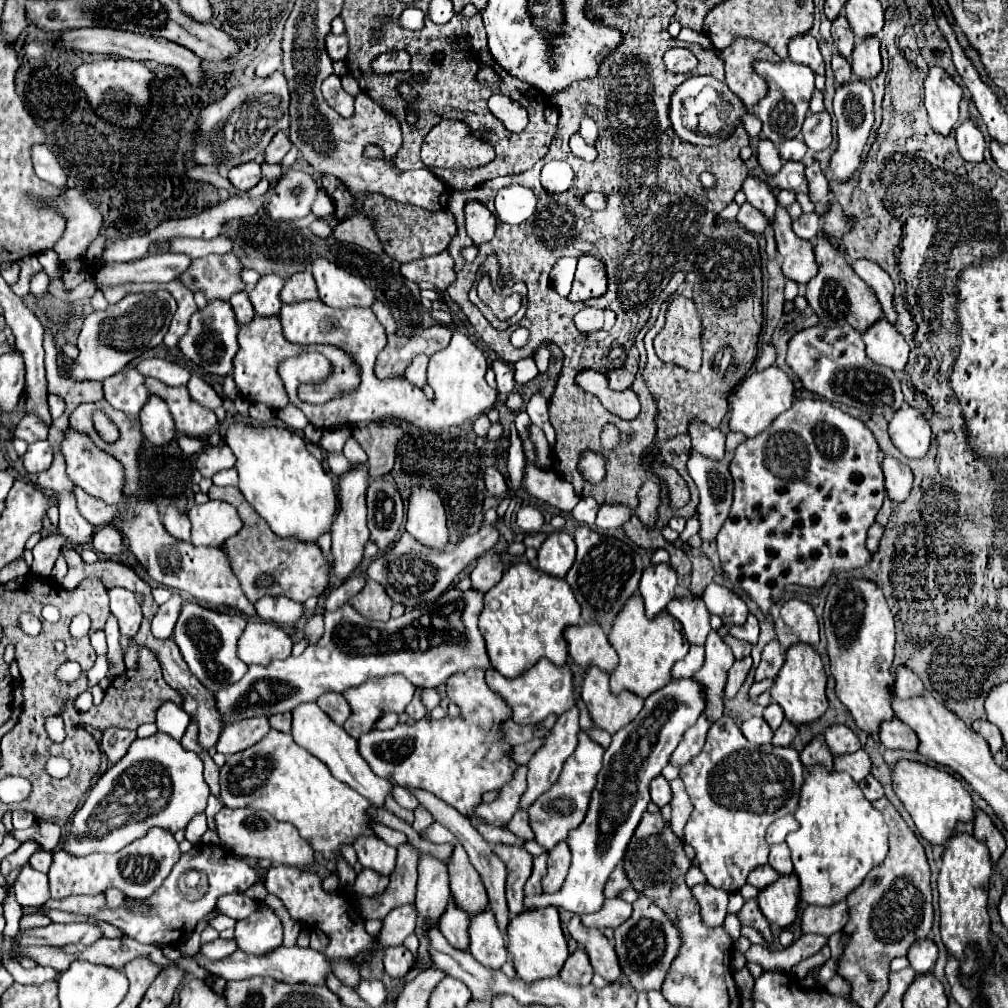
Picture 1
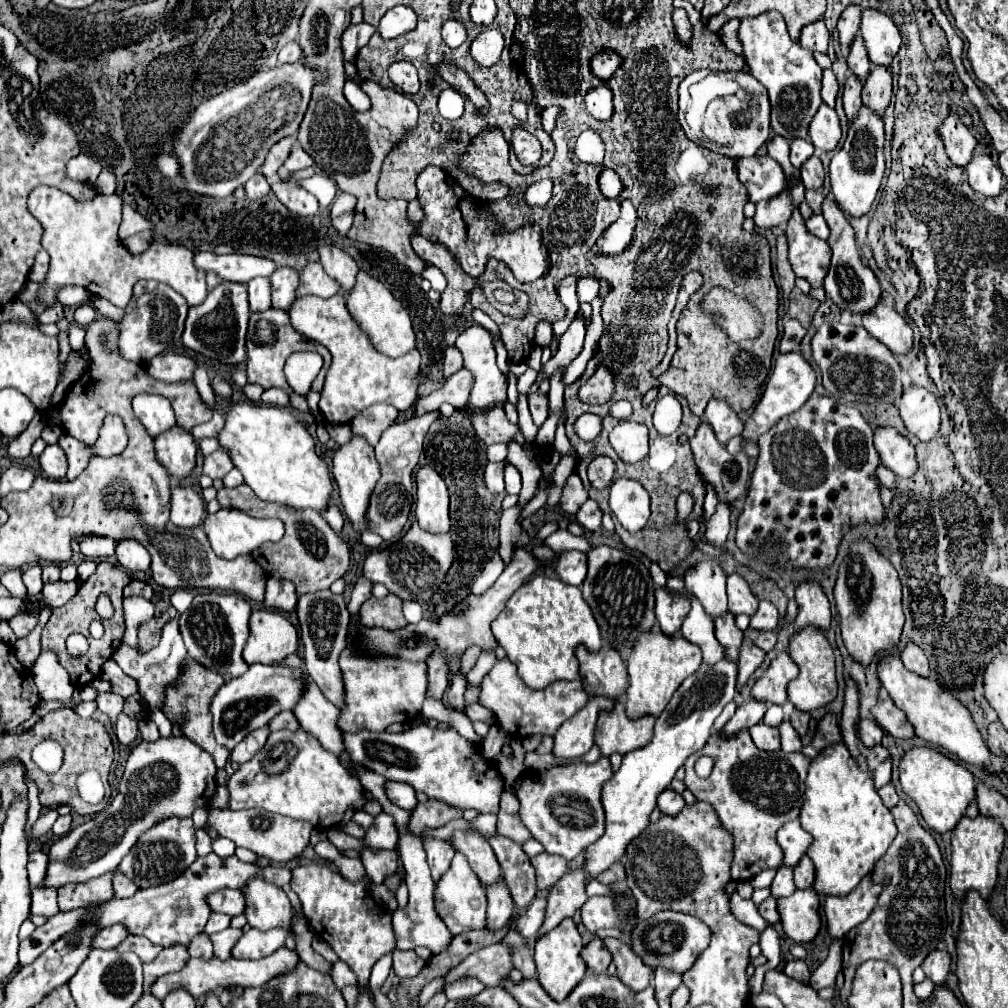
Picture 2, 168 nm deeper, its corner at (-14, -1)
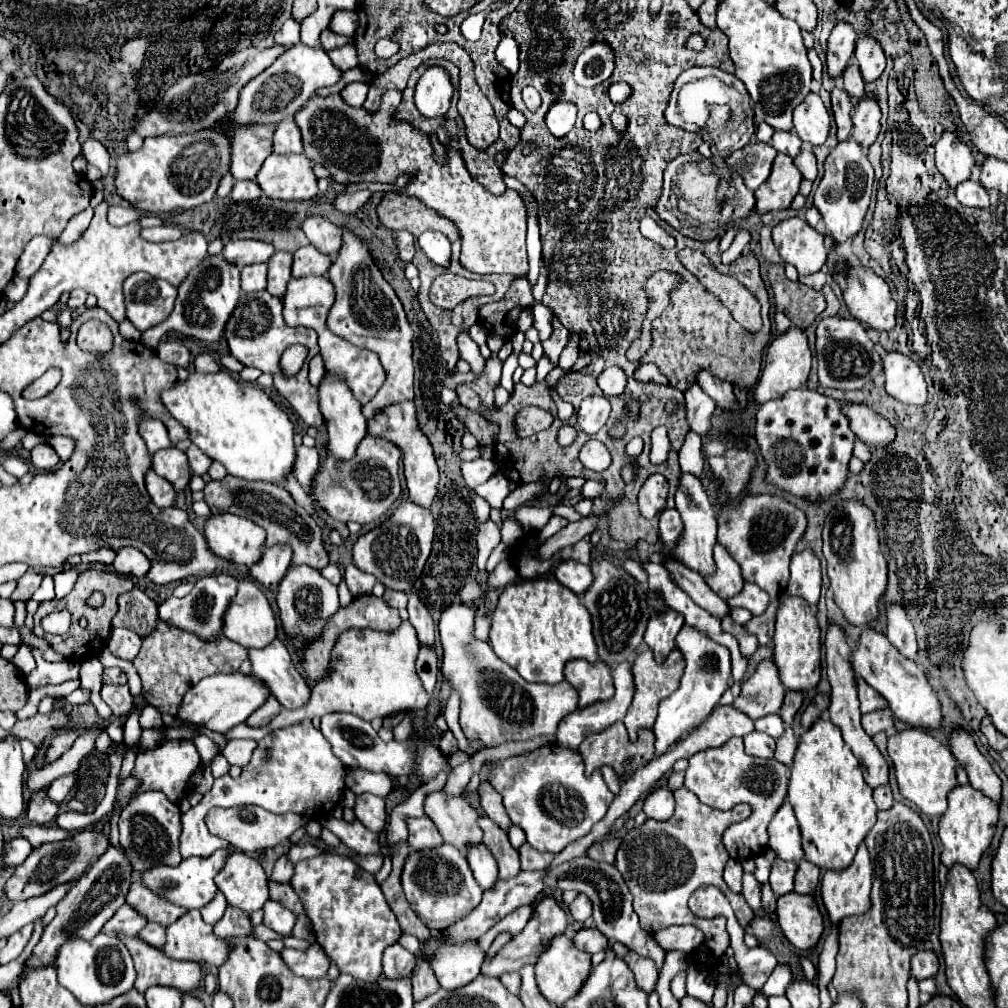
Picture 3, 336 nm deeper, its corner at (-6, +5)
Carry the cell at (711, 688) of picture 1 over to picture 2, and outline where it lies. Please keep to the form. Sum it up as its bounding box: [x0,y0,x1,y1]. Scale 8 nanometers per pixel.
[714,612,744,662]

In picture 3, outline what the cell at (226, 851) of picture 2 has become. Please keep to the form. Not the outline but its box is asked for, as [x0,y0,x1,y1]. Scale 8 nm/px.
[140,848,228,910]

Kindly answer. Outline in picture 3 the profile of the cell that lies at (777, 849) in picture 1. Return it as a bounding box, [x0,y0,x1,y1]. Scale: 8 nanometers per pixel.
[794,858,820,894]

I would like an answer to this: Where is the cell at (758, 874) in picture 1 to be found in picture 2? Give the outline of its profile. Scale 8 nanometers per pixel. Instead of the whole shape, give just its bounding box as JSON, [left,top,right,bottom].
[770,868,796,898]

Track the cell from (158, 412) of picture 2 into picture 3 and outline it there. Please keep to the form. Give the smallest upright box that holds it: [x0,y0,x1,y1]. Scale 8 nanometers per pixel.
[140,418,172,454]

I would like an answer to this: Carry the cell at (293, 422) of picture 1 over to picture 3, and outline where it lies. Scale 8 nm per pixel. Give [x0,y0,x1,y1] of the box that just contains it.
[310,354,326,386]

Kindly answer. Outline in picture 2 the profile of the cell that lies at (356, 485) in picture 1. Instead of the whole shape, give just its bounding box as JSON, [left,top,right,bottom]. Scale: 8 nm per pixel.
[332,436,380,534]

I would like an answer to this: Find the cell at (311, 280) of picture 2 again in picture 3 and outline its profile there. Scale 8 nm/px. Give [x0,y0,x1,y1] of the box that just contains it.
[292,244,332,278]

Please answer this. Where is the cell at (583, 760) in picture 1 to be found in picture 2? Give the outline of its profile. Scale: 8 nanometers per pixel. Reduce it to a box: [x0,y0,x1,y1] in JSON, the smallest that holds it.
[516,756,614,860]

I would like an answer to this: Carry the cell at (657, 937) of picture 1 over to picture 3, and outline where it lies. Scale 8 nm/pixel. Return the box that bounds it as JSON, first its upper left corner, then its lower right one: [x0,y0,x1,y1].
[654,924,704,952]

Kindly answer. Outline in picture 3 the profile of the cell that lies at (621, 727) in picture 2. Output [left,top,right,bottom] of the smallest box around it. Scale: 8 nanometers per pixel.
[580,722,654,776]

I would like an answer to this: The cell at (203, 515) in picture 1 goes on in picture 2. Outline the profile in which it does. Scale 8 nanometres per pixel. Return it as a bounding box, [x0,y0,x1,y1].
[204,508,284,560]

